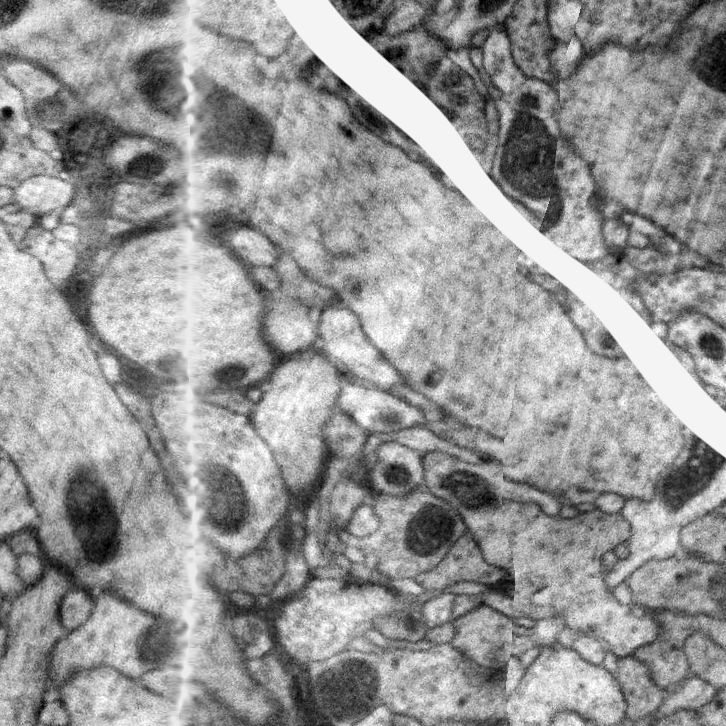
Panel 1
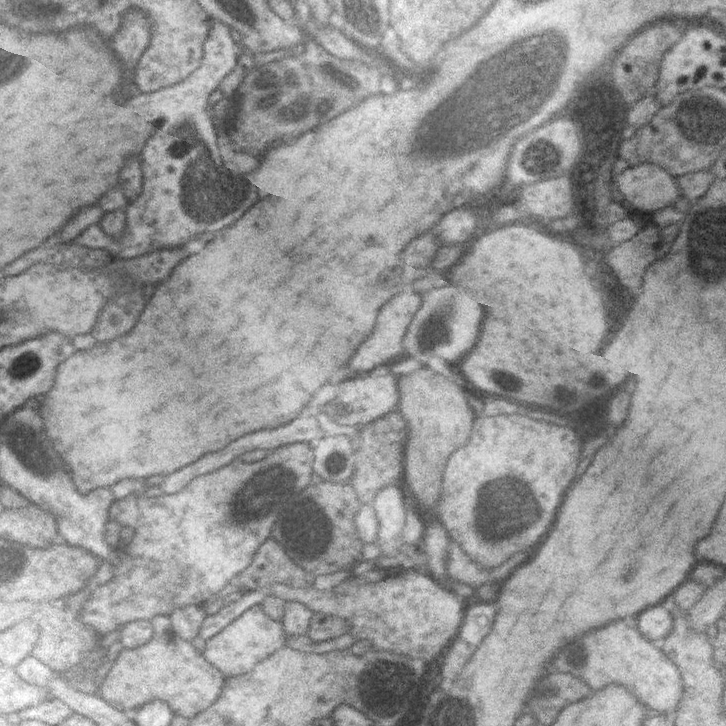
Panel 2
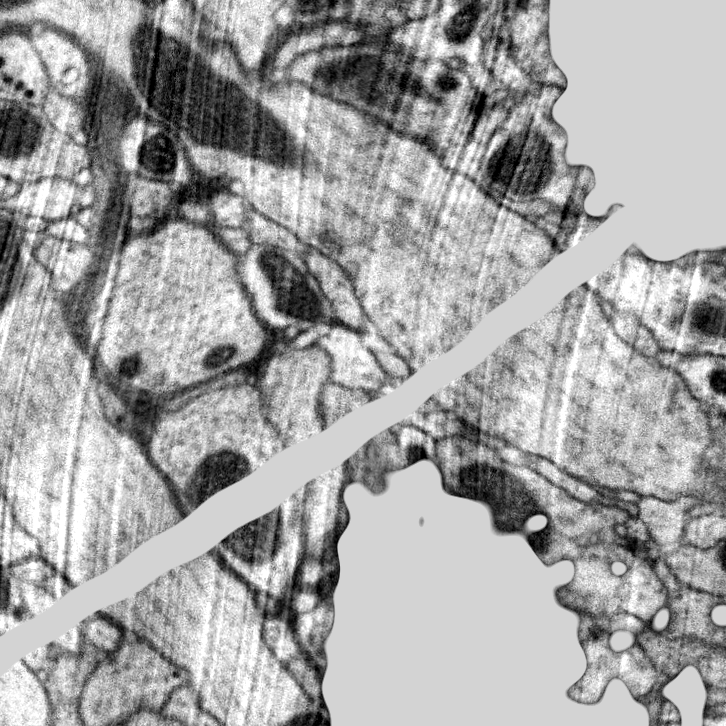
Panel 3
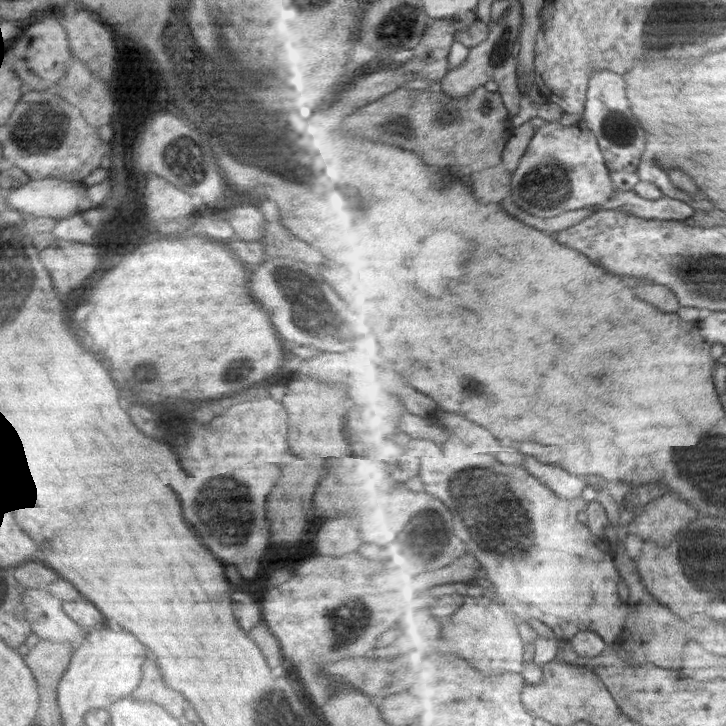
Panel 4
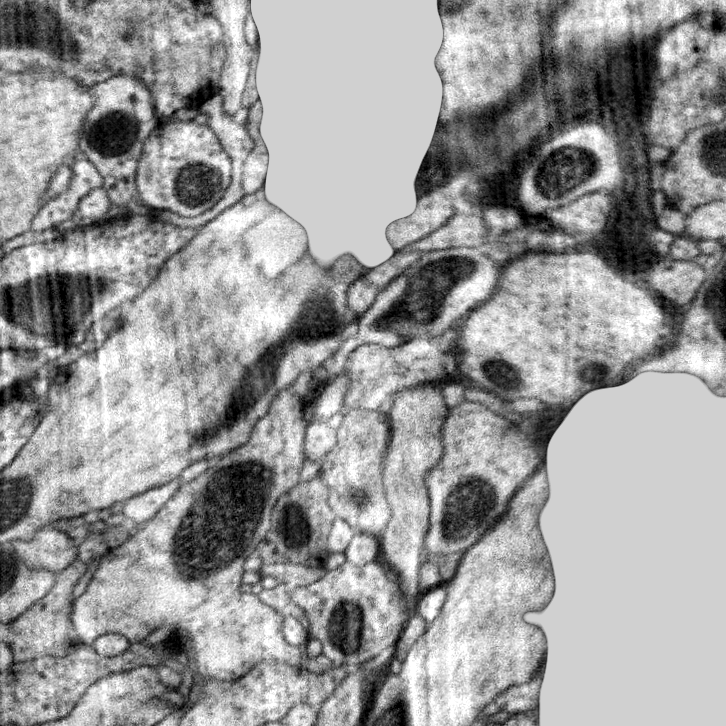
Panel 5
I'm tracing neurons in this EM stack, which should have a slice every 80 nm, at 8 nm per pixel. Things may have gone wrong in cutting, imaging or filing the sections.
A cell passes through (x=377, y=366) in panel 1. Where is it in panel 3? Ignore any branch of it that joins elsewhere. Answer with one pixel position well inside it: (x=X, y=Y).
(x=333, y=282)

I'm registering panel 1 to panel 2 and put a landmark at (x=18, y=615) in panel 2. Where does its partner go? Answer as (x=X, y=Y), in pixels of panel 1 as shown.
(x=707, y=635)

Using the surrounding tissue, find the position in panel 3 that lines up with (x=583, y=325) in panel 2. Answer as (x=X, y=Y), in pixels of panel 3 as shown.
(x=111, y=326)

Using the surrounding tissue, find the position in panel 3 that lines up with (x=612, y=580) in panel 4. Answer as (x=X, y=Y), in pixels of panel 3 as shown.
(x=648, y=574)

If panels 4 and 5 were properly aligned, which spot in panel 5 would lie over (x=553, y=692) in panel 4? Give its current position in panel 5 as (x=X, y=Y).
(x=154, y=690)

